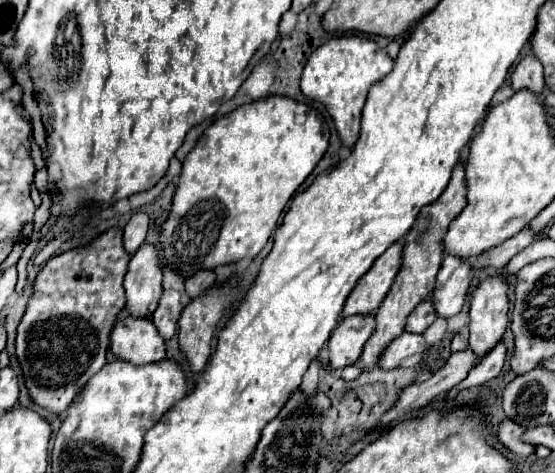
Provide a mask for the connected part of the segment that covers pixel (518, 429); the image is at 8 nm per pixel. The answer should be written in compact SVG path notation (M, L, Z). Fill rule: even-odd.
M505 419L501 425L499 425L499 439L503 445L507 445L513 453L527 453L527 449L535 449L535 445L531 443L525 443L521 439L521 435L525 433L525 427L513 423L511 419Z

